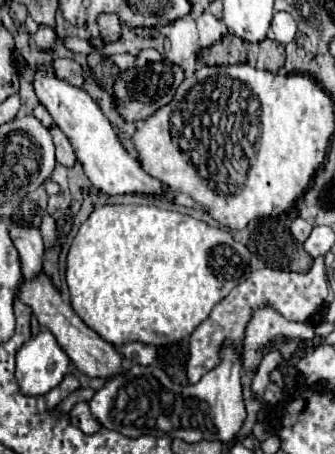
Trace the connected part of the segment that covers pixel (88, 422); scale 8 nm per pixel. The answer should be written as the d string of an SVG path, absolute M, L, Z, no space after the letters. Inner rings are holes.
M79 402L79 404L75 404L71 408L71 412L69 412L69 424L81 428L85 434L95 434L101 428L101 424L91 416L87 402Z

